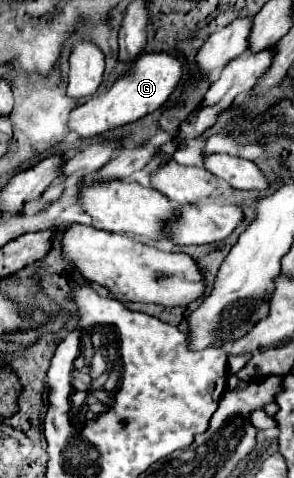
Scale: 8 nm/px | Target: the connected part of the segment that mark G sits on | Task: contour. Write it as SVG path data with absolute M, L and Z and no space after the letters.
M141 53L127 73L123 73L107 91L91 97L83 105L75 107L69 115L69 127L81 137L95 137L111 127L123 127L133 123L169 101L169 95L183 79L183 63L171 53Z

